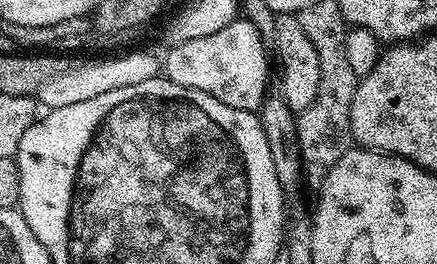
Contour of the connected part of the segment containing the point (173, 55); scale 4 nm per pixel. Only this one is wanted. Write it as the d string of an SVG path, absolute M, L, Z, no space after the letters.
M236 20L221 28L221 32L213 32L213 36L172 45L167 58L165 54L165 77L181 88L191 86L230 106L254 111L262 105L263 89L267 86L267 54L263 51L263 38L250 20Z

